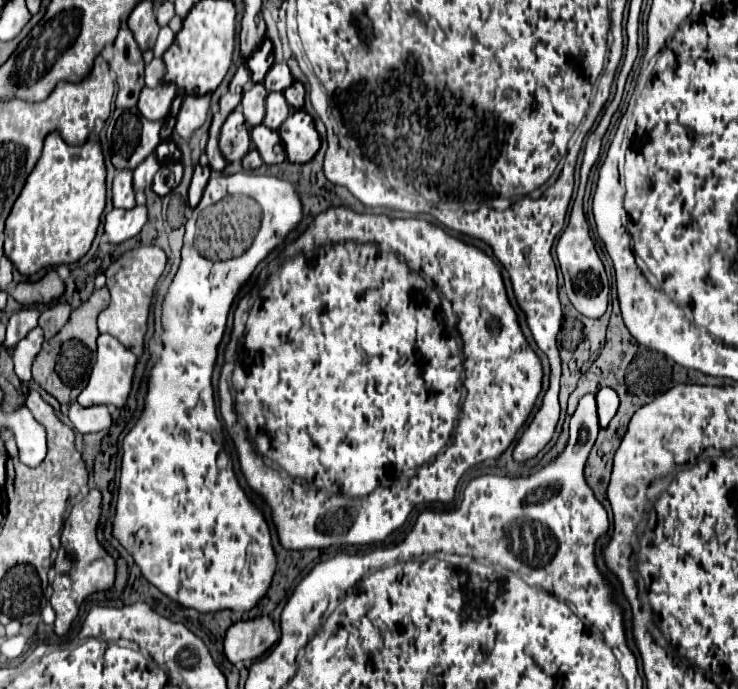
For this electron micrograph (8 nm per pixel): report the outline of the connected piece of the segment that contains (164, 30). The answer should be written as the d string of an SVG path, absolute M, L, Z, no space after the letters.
M164 26L160 28L155 46L153 48L154 57L162 57L162 55L169 49L175 39L174 32L169 28L169 26Z

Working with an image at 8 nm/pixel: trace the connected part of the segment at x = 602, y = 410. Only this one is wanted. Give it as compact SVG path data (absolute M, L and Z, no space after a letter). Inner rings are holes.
M601 388L597 392L597 412L599 412L601 428L605 428L611 422L617 408L619 408L619 396L615 396L615 390L613 388Z

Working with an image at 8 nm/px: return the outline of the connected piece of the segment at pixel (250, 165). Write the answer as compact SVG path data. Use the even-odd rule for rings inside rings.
M251 148L248 154L243 158L242 165L244 169L254 170L263 164L259 152L255 148Z

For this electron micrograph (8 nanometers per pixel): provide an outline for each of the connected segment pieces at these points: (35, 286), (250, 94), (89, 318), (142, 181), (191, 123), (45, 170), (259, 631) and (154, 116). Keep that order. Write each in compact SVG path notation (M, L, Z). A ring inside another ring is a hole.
M49 270L37 282L21 282L13 290L13 298L23 306L51 304L53 300L59 300L63 294L65 294L65 282L59 278L55 270Z
M261 82L253 84L251 90L247 90L243 94L243 100L241 100L241 110L243 110L243 116L247 120L249 126L257 126L263 122L263 116L265 116L265 98L267 98L267 90Z
M107 288L95 290L87 302L83 302L77 310L71 312L69 322L59 330L59 334L43 344L43 354L39 352L39 356L33 362L33 380L45 392L55 396L61 404L73 402L87 384L87 368L89 362L93 362L91 356L95 356L97 348L95 342L99 336L97 316L103 308L107 308L107 304L109 304L109 290Z
M151 154L145 162L141 162L141 164L135 168L135 172L133 172L133 188L135 188L135 190L145 190L145 188L149 188L149 186L153 184L153 178L155 178L159 166L161 166L161 164L157 162L155 154Z
M209 94L207 96L185 96L181 110L177 114L177 134L185 140L191 138L195 130L199 130L207 118L209 110Z
M57 132L49 134L43 156L7 218L5 256L23 276L77 262L91 248L105 208L105 196L105 162L99 142L87 140L83 146L67 146Z
M257 616L253 620L235 622L225 636L225 656L229 662L255 660L265 654L279 638L271 616Z
M159 84L155 88L143 88L139 96L139 112L147 120L165 120L175 100L175 84Z

